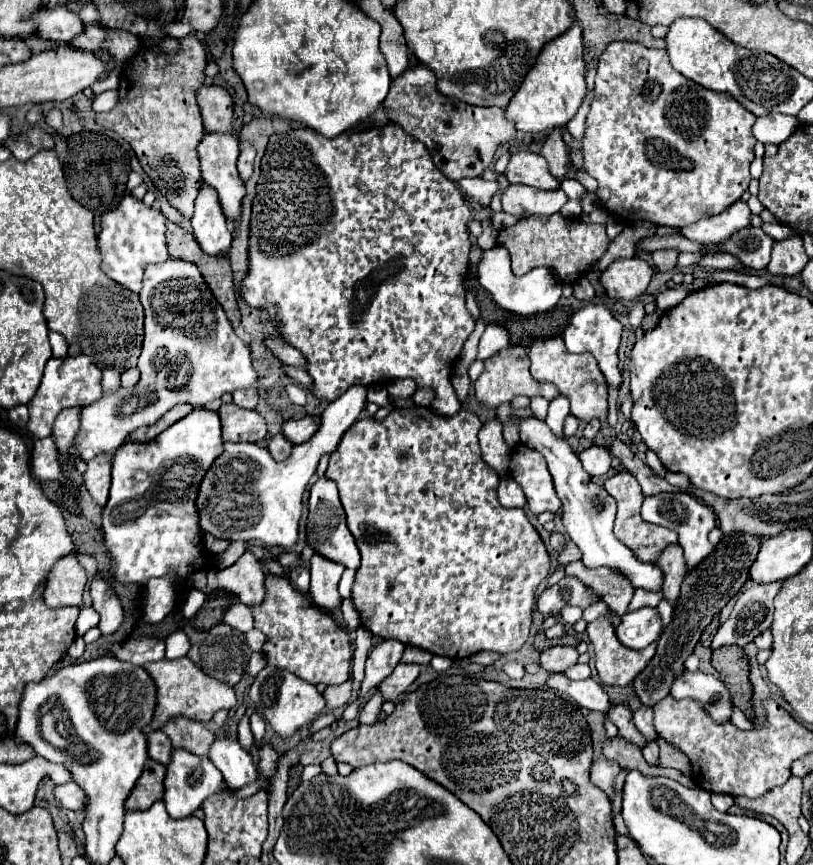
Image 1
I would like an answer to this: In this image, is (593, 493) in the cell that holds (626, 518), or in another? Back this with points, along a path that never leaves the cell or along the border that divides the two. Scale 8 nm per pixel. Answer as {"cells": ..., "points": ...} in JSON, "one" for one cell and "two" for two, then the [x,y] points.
{"cells":"two","points":[[603,484],[608,494],[611,494],[617,502],[617,514],[613,525],[614,534],[620,542],[631,548],[637,557]]}

